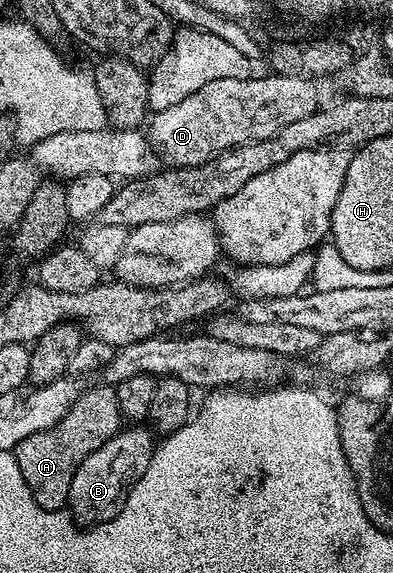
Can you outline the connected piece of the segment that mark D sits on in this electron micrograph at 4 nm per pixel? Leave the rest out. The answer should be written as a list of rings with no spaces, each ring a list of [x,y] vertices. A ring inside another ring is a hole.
[[[268,75],[247,80],[218,78],[162,112],[153,112],[147,135],[158,161],[171,168],[199,166],[214,160],[220,152],[271,138],[279,134],[283,126],[317,111],[317,88],[312,79]]]

